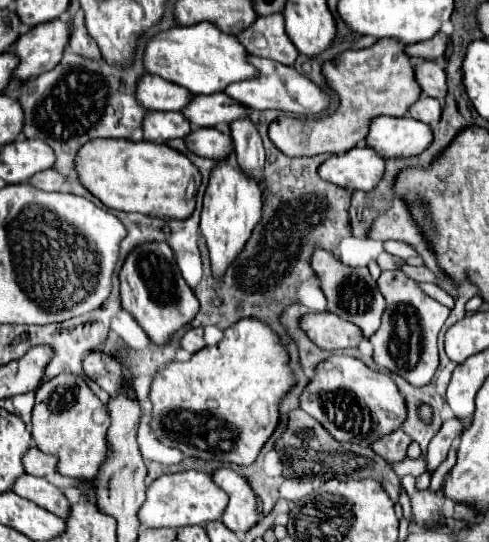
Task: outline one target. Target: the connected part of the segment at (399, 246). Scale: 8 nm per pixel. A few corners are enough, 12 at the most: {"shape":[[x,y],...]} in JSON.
{"shape":[[384,242],[384,250],[398,258],[416,256],[404,242]]}

